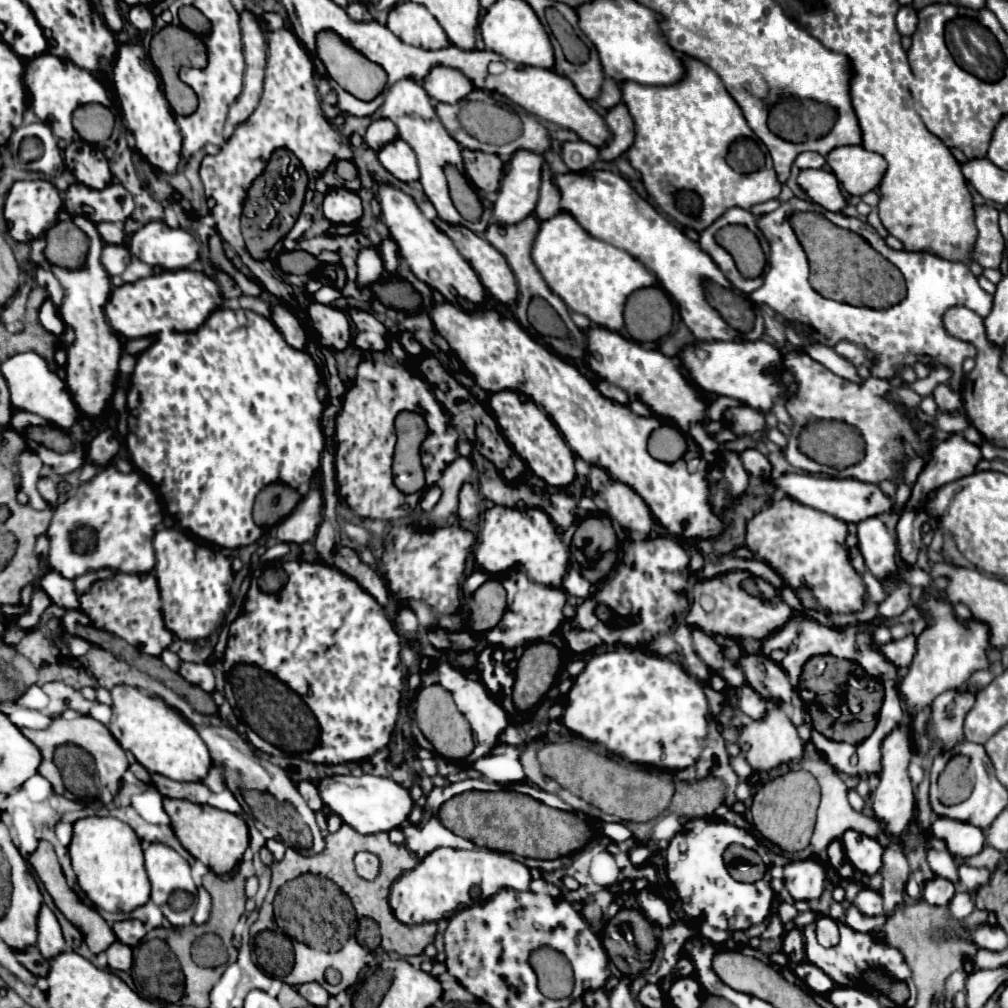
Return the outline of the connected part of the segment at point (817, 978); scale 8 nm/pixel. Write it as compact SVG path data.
M802 962L794 968L794 974L816 994L828 994L834 988L832 978L828 978L828 974L824 974L818 966L812 966L810 962Z

